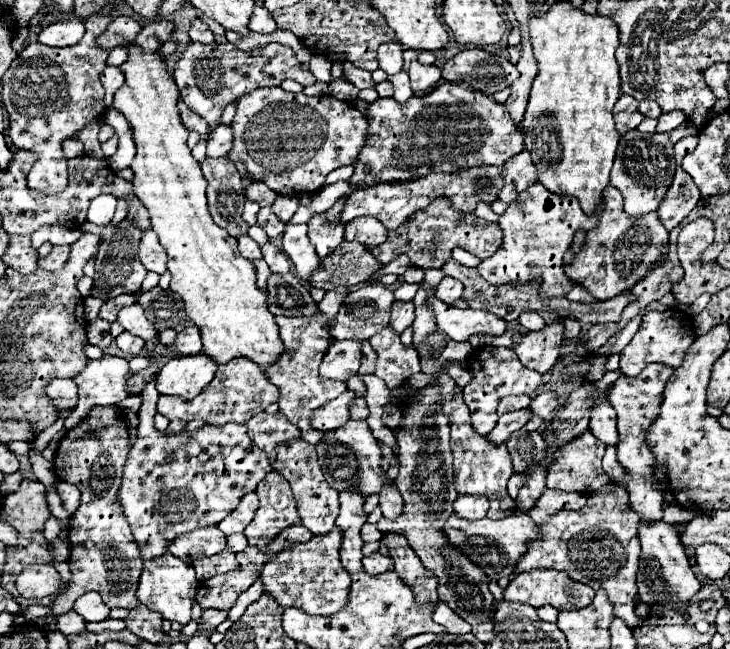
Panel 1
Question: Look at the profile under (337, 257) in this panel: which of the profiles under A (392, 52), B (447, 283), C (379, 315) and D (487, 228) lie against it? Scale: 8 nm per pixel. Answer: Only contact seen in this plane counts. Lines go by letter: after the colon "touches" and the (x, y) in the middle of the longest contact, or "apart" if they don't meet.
A: apart
B: apart
C: touches (358, 286)
D: touches (375, 257)

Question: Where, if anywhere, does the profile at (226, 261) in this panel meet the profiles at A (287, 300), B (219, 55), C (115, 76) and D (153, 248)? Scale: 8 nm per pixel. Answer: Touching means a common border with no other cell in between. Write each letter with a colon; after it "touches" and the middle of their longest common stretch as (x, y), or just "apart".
A: touches (268, 304)
B: touches (177, 86)
C: touches (120, 86)
D: touches (161, 246)

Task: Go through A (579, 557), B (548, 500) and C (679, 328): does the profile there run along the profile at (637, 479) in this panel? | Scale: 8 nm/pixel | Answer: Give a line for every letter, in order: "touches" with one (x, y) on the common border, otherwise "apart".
A: touches (628, 501)
B: apart
C: touches (645, 367)

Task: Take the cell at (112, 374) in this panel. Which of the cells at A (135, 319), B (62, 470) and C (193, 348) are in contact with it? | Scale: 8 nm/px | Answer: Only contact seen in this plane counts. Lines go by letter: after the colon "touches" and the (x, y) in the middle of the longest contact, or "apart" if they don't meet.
A: apart
B: touches (100, 407)
C: apart

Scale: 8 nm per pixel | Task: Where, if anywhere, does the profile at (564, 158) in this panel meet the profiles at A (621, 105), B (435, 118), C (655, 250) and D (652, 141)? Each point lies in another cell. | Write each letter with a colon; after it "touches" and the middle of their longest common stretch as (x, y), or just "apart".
A: touches (613, 117)
B: touches (524, 134)
C: touches (602, 193)
D: touches (614, 159)

